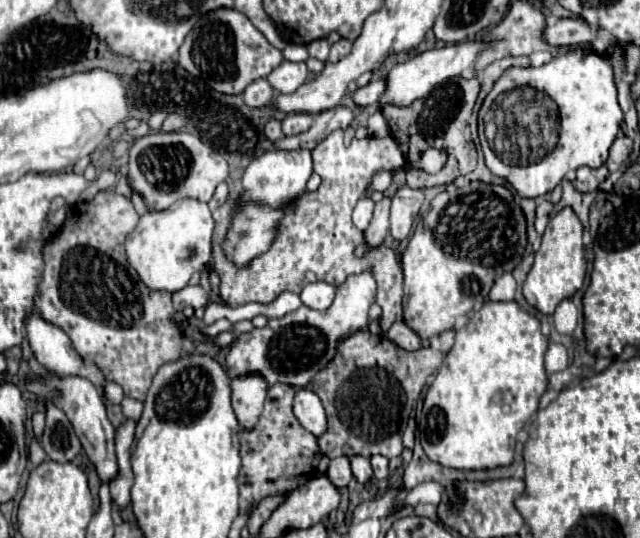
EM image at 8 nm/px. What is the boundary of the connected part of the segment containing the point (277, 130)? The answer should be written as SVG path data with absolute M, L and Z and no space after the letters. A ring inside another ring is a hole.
M269 120L267 126L265 126L265 136L269 140L281 140L283 138L283 132L281 132L281 122L279 120Z

